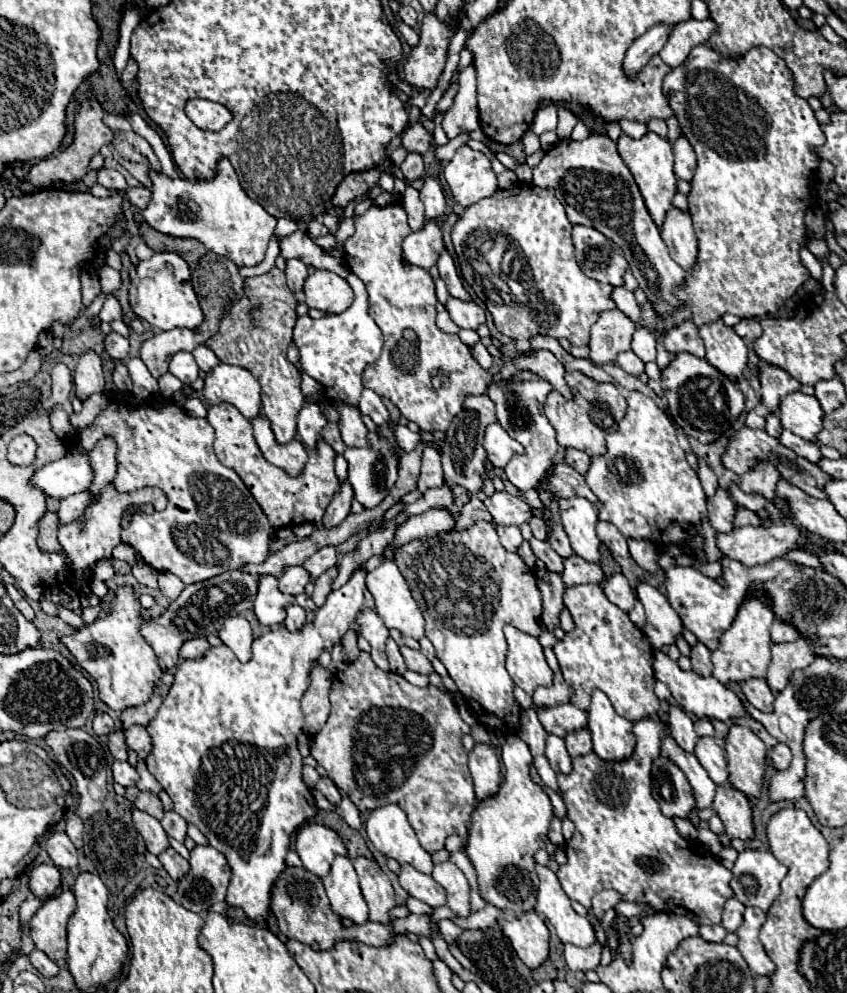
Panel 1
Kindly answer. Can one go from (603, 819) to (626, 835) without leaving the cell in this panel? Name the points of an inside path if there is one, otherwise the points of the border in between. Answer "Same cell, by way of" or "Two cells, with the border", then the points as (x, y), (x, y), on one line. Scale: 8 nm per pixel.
Same cell, by way of (607, 838)

